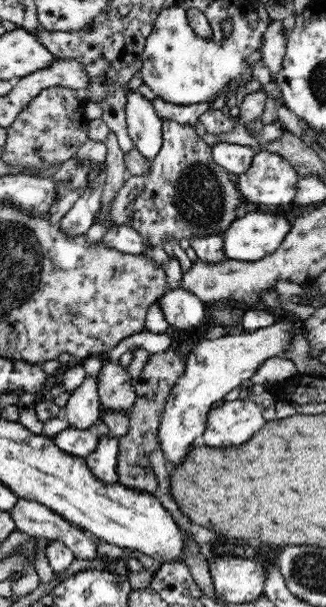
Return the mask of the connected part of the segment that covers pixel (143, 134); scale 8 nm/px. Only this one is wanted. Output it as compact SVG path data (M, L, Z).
M126 90L126 123L134 148L149 161L161 150L162 120L153 103L141 96L139 90Z

